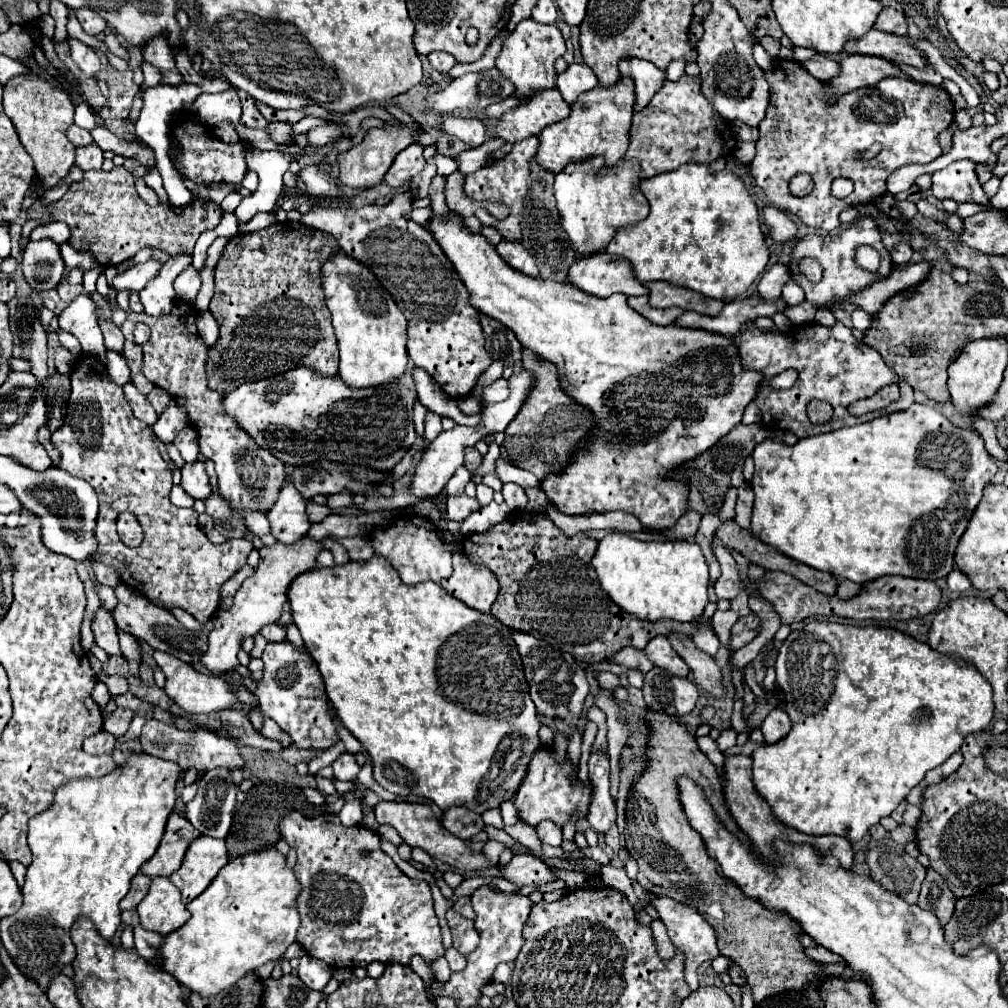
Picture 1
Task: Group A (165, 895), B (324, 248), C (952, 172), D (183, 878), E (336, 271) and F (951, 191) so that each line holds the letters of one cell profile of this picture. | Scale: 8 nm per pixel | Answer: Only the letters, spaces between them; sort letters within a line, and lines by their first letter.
A
B
C F
D
E

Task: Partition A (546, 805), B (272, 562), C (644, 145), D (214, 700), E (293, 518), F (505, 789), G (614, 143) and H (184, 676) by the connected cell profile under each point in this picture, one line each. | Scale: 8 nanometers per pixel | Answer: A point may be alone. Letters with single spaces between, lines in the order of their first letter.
A
B
C
D H
E
F
G

